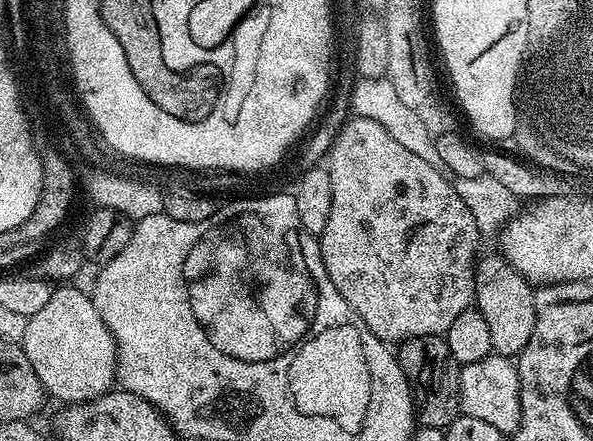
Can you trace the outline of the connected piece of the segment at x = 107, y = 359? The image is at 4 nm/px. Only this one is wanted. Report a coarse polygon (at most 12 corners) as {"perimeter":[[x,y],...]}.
{"perimeter":[[52,289],[21,345],[59,404],[116,385],[90,293]]}

